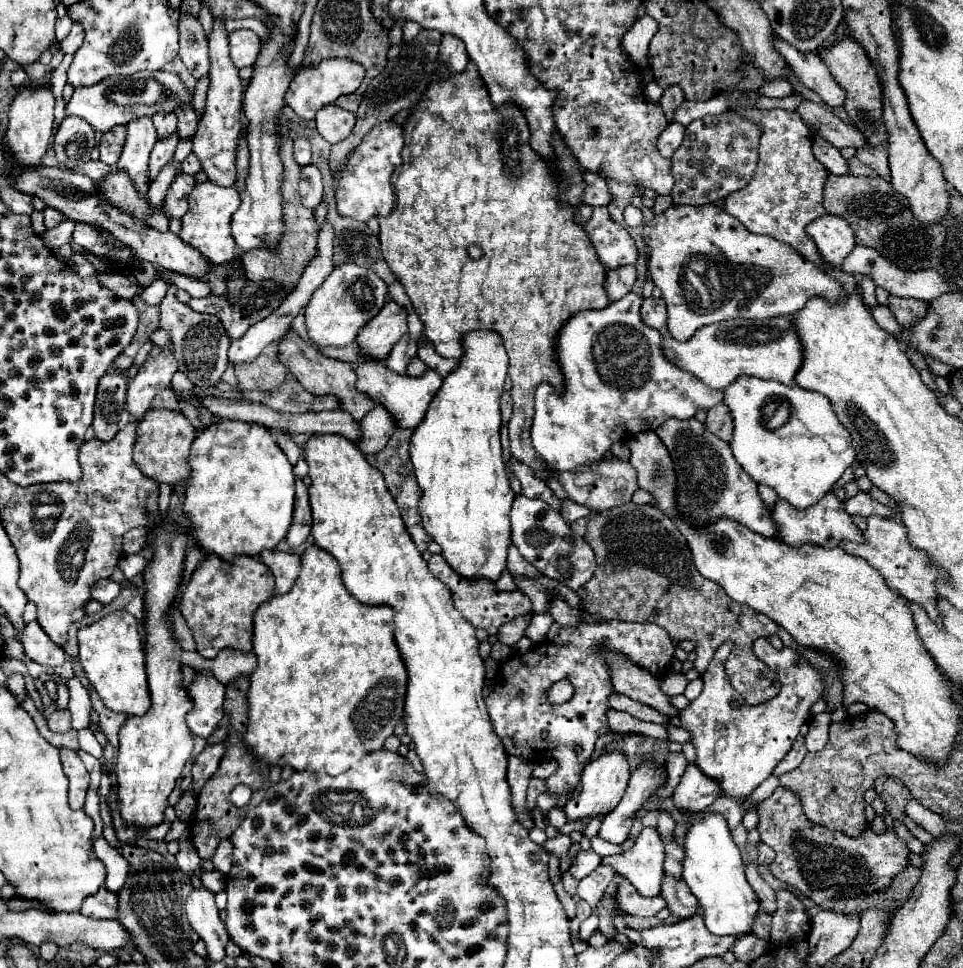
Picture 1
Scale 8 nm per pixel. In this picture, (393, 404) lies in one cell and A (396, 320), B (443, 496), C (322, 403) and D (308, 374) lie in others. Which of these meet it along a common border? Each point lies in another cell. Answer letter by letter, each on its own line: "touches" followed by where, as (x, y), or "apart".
A: touches (375, 358)
B: touches (430, 402)
C: apart
D: touches (359, 389)

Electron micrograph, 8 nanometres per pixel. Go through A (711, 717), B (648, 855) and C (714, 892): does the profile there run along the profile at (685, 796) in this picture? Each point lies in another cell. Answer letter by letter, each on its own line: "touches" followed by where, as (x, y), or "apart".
A: touches (710, 776)
B: apart
C: touches (693, 810)

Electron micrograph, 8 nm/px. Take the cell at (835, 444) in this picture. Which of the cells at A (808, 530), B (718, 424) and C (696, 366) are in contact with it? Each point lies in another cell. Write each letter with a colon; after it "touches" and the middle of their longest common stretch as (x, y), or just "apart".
A: touches (805, 507)
B: touches (732, 419)
C: touches (761, 378)

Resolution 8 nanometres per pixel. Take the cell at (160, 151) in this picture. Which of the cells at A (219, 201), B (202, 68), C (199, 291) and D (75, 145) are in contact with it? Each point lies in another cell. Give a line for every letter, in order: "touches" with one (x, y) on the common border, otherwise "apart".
A: apart
B: apart
C: apart
D: apart

